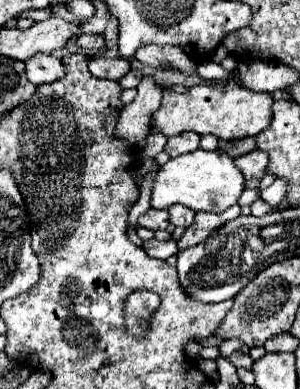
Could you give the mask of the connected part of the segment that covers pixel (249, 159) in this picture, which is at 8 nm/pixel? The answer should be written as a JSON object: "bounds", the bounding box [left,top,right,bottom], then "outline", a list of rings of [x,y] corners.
{"bounds":[235,149,269,189],"outline":[[[255,149],[255,151],[247,153],[247,155],[239,155],[235,159],[235,165],[241,169],[241,173],[245,177],[245,187],[247,189],[259,187],[259,181],[265,175],[267,161],[269,161],[269,157],[265,157],[265,153],[261,153],[259,149]]]}

